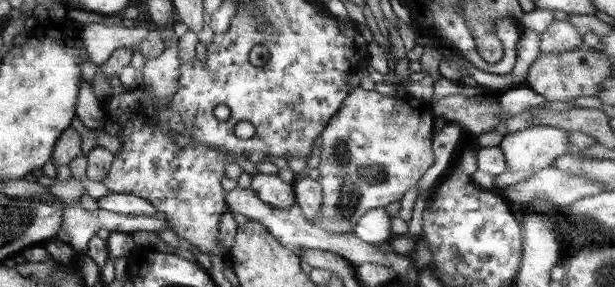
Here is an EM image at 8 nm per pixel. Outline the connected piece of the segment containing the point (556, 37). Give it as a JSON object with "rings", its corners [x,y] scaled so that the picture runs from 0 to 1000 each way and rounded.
{"rings":[[[901,70],[880,132],[880,185],[925,181],[950,153],[938,98],[924,70]]]}

